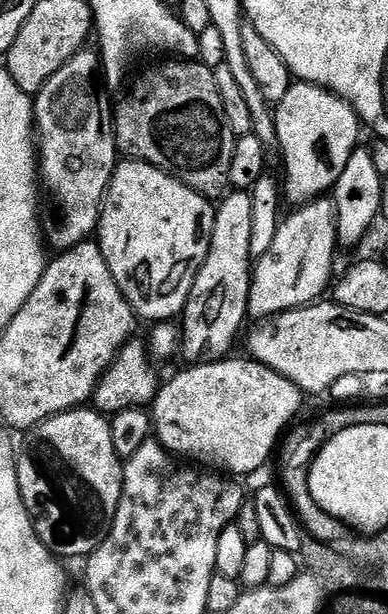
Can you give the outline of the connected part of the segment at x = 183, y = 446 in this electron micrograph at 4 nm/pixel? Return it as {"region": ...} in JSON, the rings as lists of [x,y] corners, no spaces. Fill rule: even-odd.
{"region":[[[250,357],[235,358],[191,365],[186,368],[188,371],[173,376],[168,383],[166,380],[160,386],[153,404],[153,435],[172,456],[188,455],[191,459],[204,459],[208,463],[206,466],[216,472],[243,477],[239,475],[253,474],[270,457],[275,442],[277,447],[281,436],[292,426],[291,418],[298,413],[305,395],[297,385],[293,385],[293,381],[281,377],[281,373]]]}

